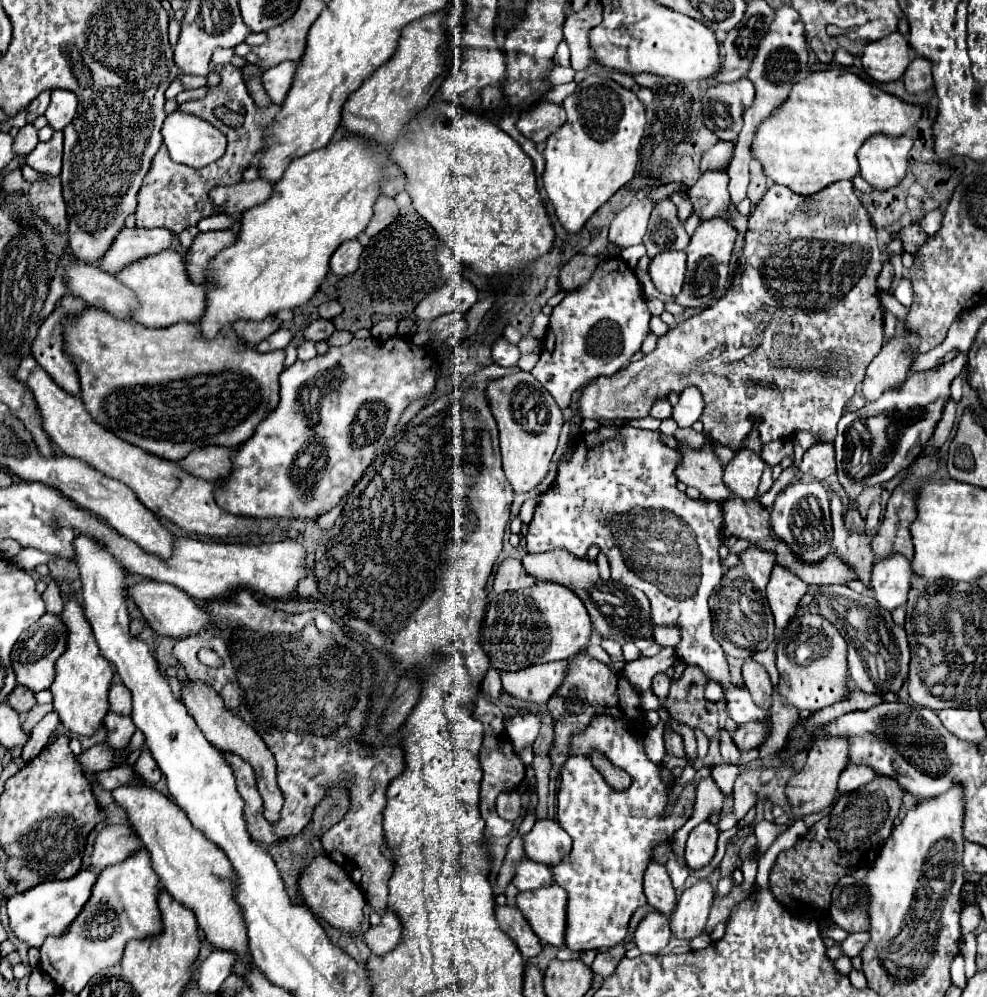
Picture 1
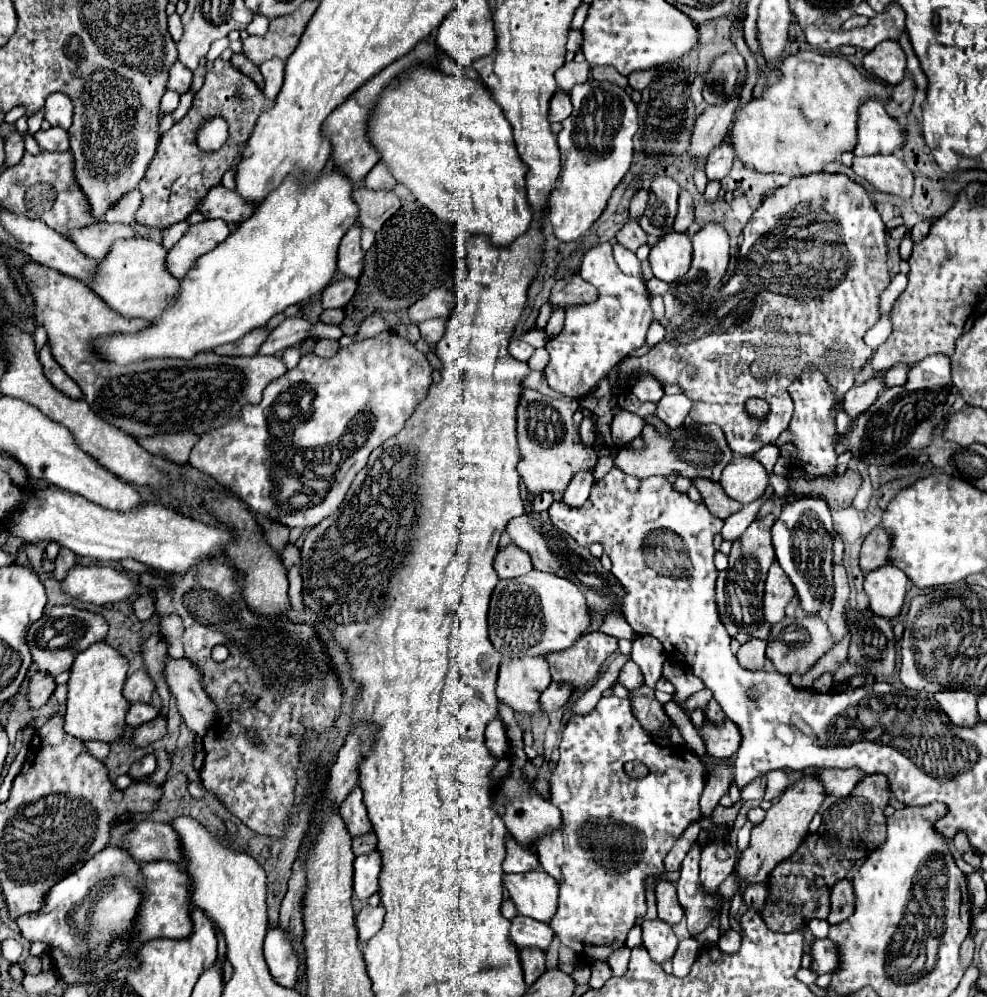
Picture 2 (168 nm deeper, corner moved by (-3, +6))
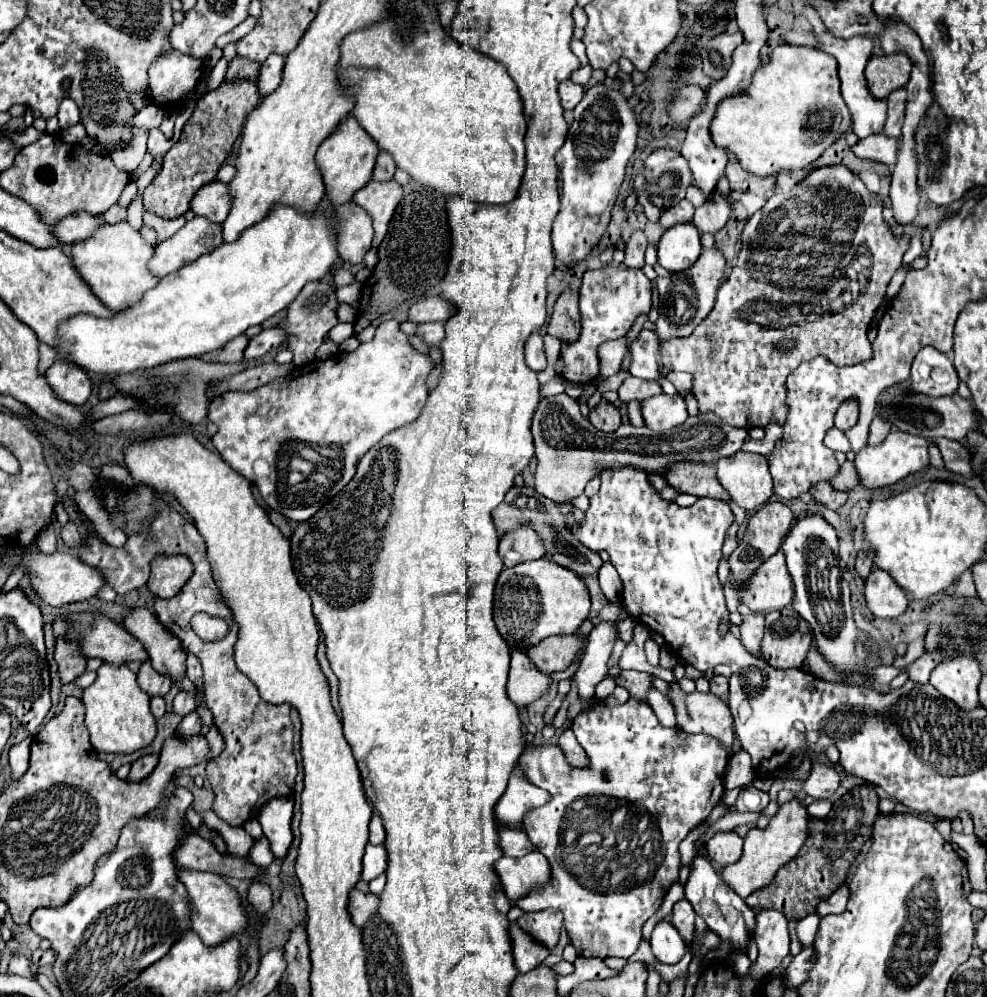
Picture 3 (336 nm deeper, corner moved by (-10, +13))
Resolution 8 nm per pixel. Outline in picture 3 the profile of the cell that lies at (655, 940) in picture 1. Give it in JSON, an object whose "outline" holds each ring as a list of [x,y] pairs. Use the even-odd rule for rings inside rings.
{"outline":[[[660,921],[650,937],[652,953],[660,963],[678,963],[686,953],[686,941],[678,933],[678,929],[668,923]]]}

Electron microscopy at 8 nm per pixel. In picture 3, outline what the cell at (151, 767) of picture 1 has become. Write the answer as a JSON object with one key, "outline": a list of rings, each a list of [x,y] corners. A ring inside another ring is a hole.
{"outline":[[[144,755],[132,763],[132,771],[130,771],[128,779],[130,781],[142,781],[144,777],[148,777],[154,771],[156,765],[158,765],[158,755]]]}

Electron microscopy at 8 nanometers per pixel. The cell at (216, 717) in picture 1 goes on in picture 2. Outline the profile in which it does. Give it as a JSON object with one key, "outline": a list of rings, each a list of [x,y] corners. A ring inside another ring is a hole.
{"outline":[[[165,656],[165,682],[169,692],[175,696],[179,714],[185,724],[199,736],[207,734],[207,728],[215,720],[215,704],[209,700],[201,688],[201,670],[197,670],[189,660],[175,660]]]}

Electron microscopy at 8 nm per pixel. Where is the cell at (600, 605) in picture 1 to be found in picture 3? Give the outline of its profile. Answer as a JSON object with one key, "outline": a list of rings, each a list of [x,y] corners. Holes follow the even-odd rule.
{"outline":[[[512,487],[510,493],[506,493],[502,505],[498,509],[494,509],[494,523],[496,523],[496,529],[500,535],[512,531],[512,529],[518,529],[518,527],[532,527],[538,537],[544,541],[544,547],[546,547],[546,553],[552,557],[554,563],[566,567],[566,569],[572,569],[574,573],[578,573],[580,577],[588,577],[588,575],[596,575],[598,569],[602,567],[602,559],[598,553],[594,553],[592,549],[588,549],[586,545],[582,545],[574,533],[558,519],[558,515],[554,515],[552,511],[552,505],[554,501],[542,497],[540,493],[536,493],[534,489],[530,487]]]}

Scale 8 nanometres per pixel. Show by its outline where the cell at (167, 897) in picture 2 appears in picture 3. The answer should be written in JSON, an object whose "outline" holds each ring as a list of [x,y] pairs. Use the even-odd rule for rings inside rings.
{"outline":[[[176,869],[178,881],[188,891],[188,905],[190,905],[190,929],[200,935],[206,945],[216,945],[226,937],[234,937],[238,931],[246,927],[246,913],[238,901],[238,893],[216,873],[206,871],[192,871],[192,869]]]}

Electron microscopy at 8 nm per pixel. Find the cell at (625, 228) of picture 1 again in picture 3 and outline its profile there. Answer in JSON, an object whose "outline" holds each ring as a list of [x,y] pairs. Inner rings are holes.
{"outline":[[[642,229],[634,231],[632,237],[628,239],[626,243],[626,259],[624,259],[624,265],[626,267],[636,267],[640,269],[644,265],[644,251],[646,251],[646,245],[648,245],[648,239],[644,235]]]}

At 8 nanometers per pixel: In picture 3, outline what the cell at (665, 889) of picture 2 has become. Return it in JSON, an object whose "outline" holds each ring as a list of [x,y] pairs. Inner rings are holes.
{"outline":[[[682,899],[674,905],[672,909],[672,925],[682,933],[684,941],[692,941],[692,933],[694,933],[694,909],[692,905]]]}

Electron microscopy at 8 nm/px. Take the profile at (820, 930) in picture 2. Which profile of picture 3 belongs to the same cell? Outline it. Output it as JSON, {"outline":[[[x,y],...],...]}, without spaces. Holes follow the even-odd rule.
{"outline":[[[810,915],[810,917],[800,919],[800,921],[798,921],[798,939],[800,939],[804,945],[812,945],[814,939],[816,939],[818,925],[820,925],[820,915]]]}

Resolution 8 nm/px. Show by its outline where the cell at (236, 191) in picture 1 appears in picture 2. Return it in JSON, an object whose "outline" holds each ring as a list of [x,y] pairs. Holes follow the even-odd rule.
{"outline":[[[225,186],[211,188],[205,200],[199,202],[197,210],[207,220],[225,220],[227,224],[239,224],[253,214],[251,204],[247,204],[239,194],[235,194],[235,190],[227,190]]]}

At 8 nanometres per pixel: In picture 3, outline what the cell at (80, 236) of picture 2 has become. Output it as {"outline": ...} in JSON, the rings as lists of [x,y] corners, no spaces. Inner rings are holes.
{"outline":[[[74,213],[74,217],[66,217],[62,225],[54,225],[54,233],[58,233],[60,241],[66,243],[78,243],[90,239],[100,227],[104,225],[102,215],[90,215],[90,213]]]}

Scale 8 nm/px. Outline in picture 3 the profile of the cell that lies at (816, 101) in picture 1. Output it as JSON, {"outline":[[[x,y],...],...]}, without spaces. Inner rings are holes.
{"outline":[[[778,45],[770,55],[768,65],[760,67],[754,73],[750,89],[738,97],[728,97],[726,101],[722,101],[710,125],[714,143],[732,151],[744,169],[760,177],[774,175],[782,169],[798,171],[808,167],[836,139],[840,139],[840,135],[846,135],[850,131],[852,131],[852,115],[848,113],[848,107],[840,95],[836,59],[820,49],[802,45]]]}

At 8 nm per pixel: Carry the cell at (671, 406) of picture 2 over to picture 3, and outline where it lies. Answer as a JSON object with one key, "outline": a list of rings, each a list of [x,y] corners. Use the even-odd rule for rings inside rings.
{"outline":[[[656,395],[642,403],[642,415],[646,419],[646,427],[652,431],[666,431],[682,421],[686,421],[686,401],[682,395]]]}

